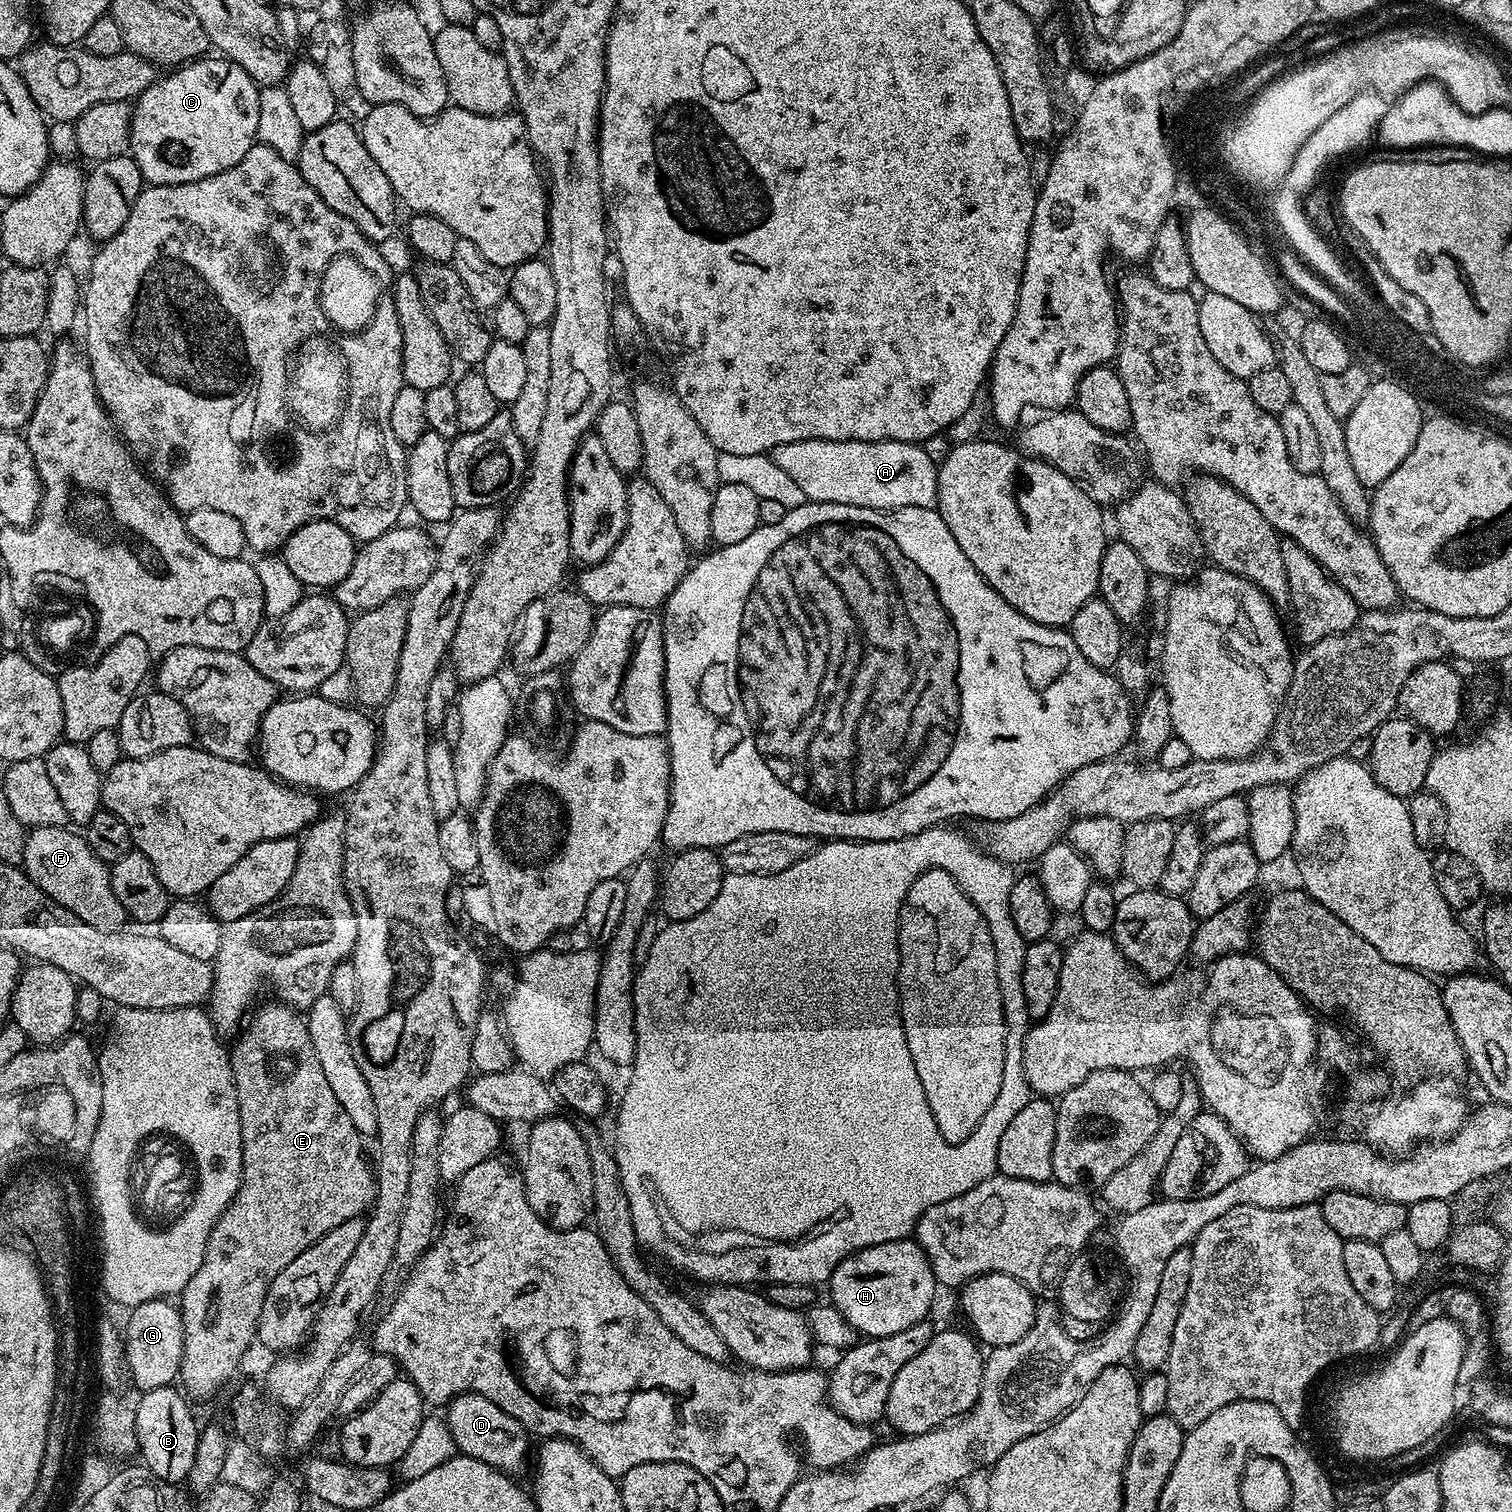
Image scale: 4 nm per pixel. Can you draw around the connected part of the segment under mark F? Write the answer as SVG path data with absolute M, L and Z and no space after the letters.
M68 826L31 829L24 838L24 871L51 900L70 910L82 922L103 932L123 929L126 913L122 902L114 898L109 865L96 857L81 833L79 836L71 830L76 831Z

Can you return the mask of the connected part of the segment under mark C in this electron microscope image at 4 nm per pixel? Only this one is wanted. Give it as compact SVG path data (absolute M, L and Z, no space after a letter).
M201 58L191 61L177 67L175 70L169 71L172 72L169 76L161 75L145 92L135 97L132 110L132 129L130 130L130 138L128 139L130 155L149 185L185 184L186 182L201 180L202 178L210 178L214 174L218 174L222 170L230 170L230 166L242 162L242 158L246 158L246 154L250 151L252 145L257 143L256 131L258 130L258 102L261 85L252 80L250 74L246 74L246 70L242 70L242 66L232 63L231 60L223 58L215 58L216 60L208 59Z

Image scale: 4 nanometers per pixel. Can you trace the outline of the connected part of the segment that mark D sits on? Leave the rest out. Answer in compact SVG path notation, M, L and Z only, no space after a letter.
M463 1392L449 1401L446 1411L444 1421L461 1455L486 1462L491 1468L511 1476L519 1476L525 1470L527 1462L529 1465L532 1446L528 1444L528 1430L484 1395Z

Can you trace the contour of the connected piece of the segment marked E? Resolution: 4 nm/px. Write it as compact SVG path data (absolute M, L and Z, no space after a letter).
M275 1003L266 1005L260 1013L257 1011L247 1021L243 1031L239 1033L240 1041L234 1046L231 1045L230 1048L232 1077L236 1083L238 1114L242 1130L242 1182L238 1186L238 1194L234 1194L230 1206L218 1218L214 1230L210 1230L202 1266L198 1266L194 1278L190 1278L190 1282L186 1282L183 1292L178 1296L178 1307L184 1327L184 1349L182 1350L179 1379L184 1380L185 1389L183 1388L183 1391L189 1397L214 1395L239 1370L240 1359L247 1354L252 1340L254 1344L257 1339L258 1318L262 1314L262 1302L266 1302L266 1290L270 1290L270 1282L274 1282L274 1278L278 1278L278 1274L282 1274L282 1270L286 1270L286 1266L290 1266L290 1262L294 1262L294 1258L298 1258L298 1254L302 1254L307 1248L313 1248L323 1236L330 1234L330 1230L363 1217L366 1210L371 1209L373 1200L376 1199L376 1177L369 1157L368 1160L364 1157L365 1141L354 1130L354 1122L350 1122L346 1110L342 1110L342 1106L338 1106L338 1098L334 1098L334 1090L330 1090L330 1082L326 1082L326 1074L322 1074L322 1065L318 1063L318 1057L314 1055L314 1046L310 1046L307 1019L291 1004Z

